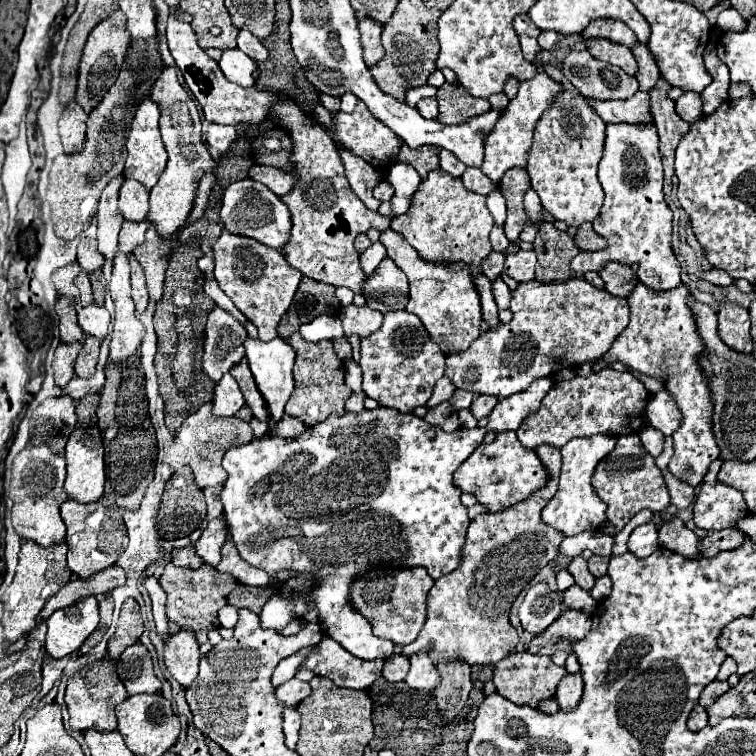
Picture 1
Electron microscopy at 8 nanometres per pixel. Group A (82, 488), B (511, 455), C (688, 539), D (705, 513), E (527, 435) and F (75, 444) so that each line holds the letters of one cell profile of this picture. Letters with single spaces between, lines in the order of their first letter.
A F
B
C
D
E

